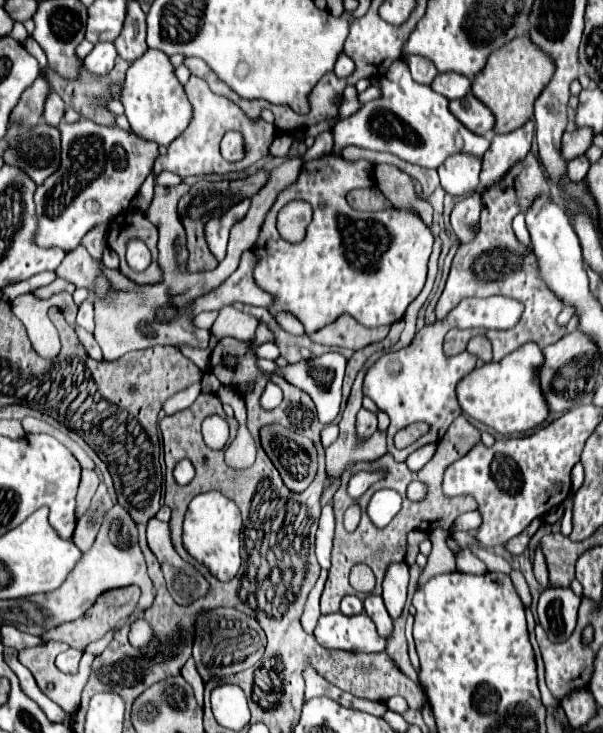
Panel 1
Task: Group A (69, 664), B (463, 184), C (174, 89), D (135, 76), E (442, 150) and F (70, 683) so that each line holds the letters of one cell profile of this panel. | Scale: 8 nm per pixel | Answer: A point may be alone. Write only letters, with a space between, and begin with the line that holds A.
A
B
C D
E
F

